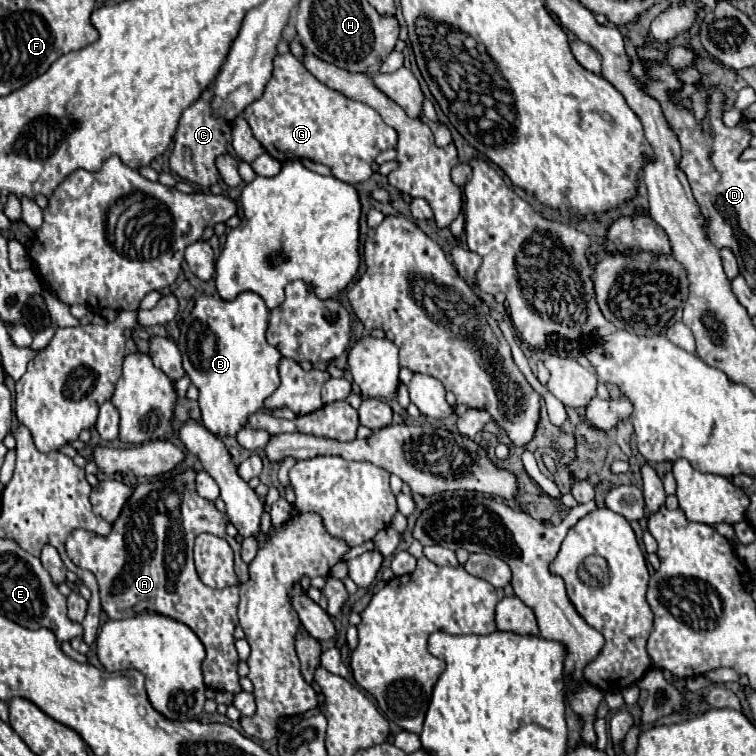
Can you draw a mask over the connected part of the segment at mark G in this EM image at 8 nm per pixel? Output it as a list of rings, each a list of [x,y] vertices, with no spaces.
[[[289,52],[275,58],[273,76],[267,82],[263,96],[257,98],[253,104],[249,104],[249,108],[245,108],[245,112],[243,112],[243,116],[247,118],[255,138],[263,144],[263,148],[275,160],[287,162],[287,160],[309,158],[313,162],[321,162],[321,164],[329,166],[331,174],[337,180],[349,182],[349,184],[367,182],[373,174],[371,164],[373,164],[375,156],[381,150],[395,148],[395,142],[397,142],[397,132],[393,128],[389,128],[371,106],[367,106],[363,102],[349,100],[341,92],[325,86],[313,74],[309,74],[307,68]]]

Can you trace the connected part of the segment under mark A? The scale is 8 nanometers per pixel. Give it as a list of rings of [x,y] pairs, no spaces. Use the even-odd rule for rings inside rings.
[[[183,472],[165,480],[139,484],[123,506],[109,536],[75,530],[69,534],[65,546],[73,564],[95,574],[101,590],[101,606],[111,620],[155,612],[187,624],[207,650],[207,658],[203,660],[205,686],[217,692],[225,690],[237,694],[241,686],[233,630],[239,622],[239,586],[249,580],[249,576],[247,564],[239,556],[241,544],[225,532],[227,524],[227,514],[219,512],[211,500],[197,494],[195,472]],[[203,532],[227,540],[235,552],[235,574],[239,582],[229,586],[229,596],[217,588],[205,586],[195,572],[193,542]]]

